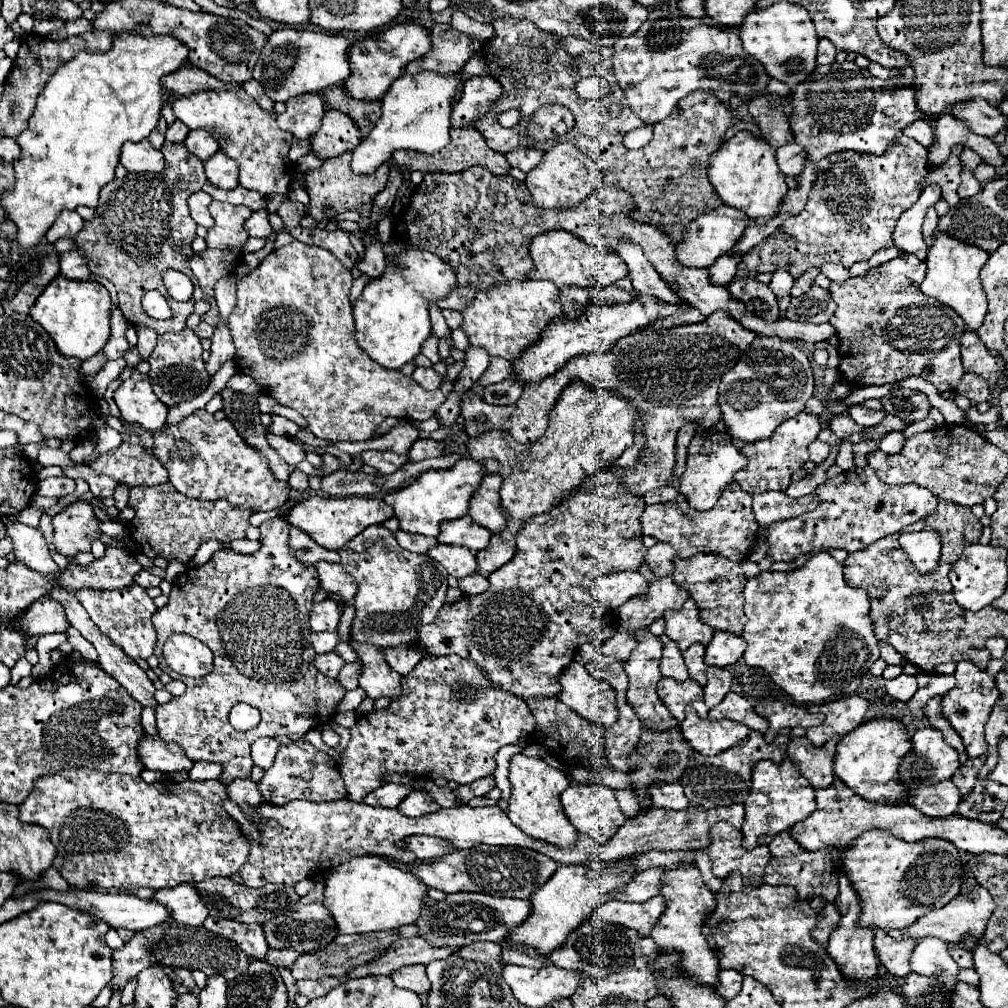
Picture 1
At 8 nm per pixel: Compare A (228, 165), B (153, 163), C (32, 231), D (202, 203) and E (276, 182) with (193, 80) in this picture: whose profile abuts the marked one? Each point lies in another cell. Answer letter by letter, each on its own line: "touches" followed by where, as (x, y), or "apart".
A: apart
B: apart
C: touches (166, 76)
D: apart
E: touches (207, 90)

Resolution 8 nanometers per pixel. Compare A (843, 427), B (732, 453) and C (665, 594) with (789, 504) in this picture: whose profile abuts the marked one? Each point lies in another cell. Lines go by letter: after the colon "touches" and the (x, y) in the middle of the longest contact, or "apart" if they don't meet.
A: apart
B: apart
C: apart

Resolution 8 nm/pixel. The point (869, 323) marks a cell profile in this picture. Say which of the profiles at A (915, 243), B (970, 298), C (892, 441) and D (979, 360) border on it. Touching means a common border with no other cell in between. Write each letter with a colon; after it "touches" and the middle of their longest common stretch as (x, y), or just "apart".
A: touches (915, 255)
B: touches (938, 300)
C: apart
D: touches (959, 351)

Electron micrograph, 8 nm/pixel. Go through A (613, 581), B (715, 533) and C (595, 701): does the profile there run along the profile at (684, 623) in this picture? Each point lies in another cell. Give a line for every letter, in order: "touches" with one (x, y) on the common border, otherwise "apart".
A: apart
B: apart
C: apart

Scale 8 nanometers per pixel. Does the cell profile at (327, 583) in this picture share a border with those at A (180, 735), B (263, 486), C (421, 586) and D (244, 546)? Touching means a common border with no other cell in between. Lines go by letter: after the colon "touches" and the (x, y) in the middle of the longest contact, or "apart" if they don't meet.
A: touches (318, 578)
B: apart
C: touches (352, 577)
D: apart

